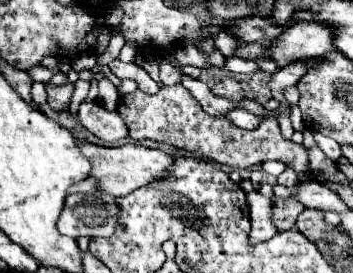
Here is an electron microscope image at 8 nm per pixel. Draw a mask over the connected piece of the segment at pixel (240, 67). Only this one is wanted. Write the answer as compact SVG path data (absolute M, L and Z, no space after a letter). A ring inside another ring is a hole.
M230 57L226 59L226 65L224 65L228 71L238 74L238 73L245 73L248 74L249 72L255 72L259 70L258 65L255 61L252 60L244 60L239 57Z

